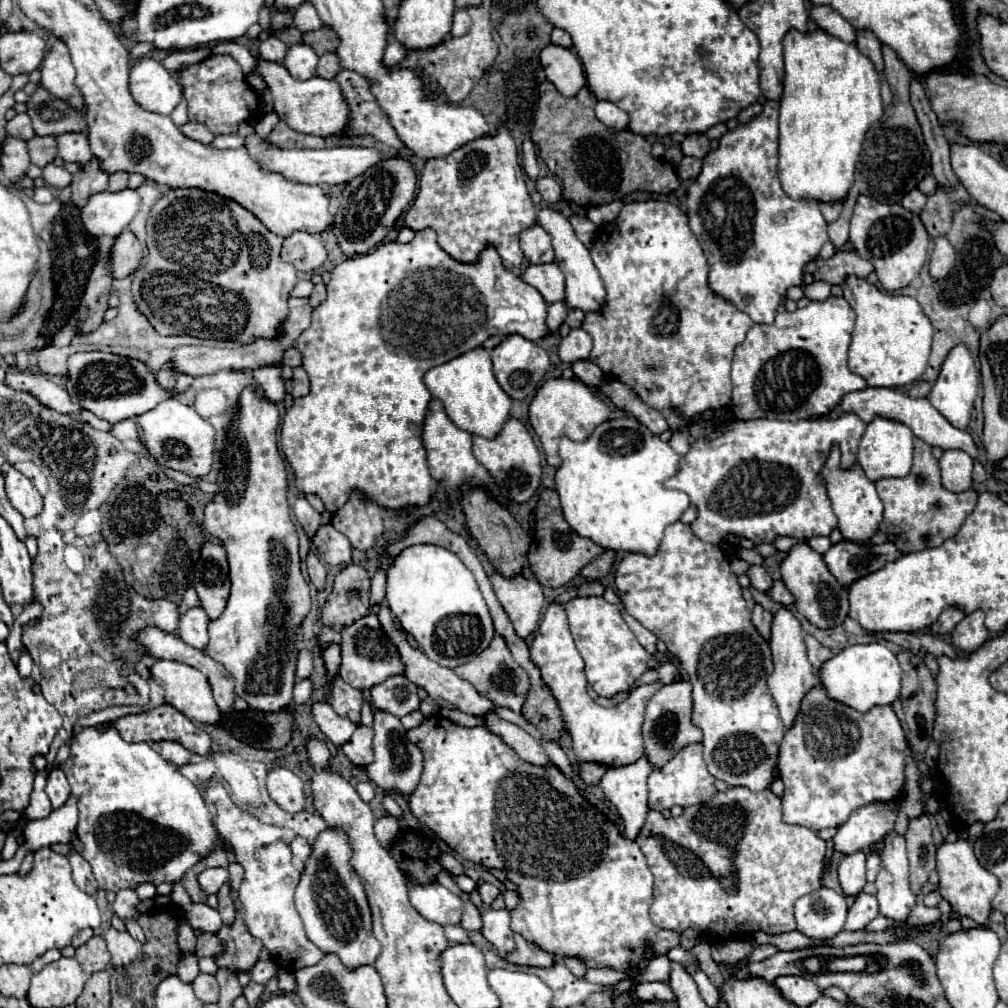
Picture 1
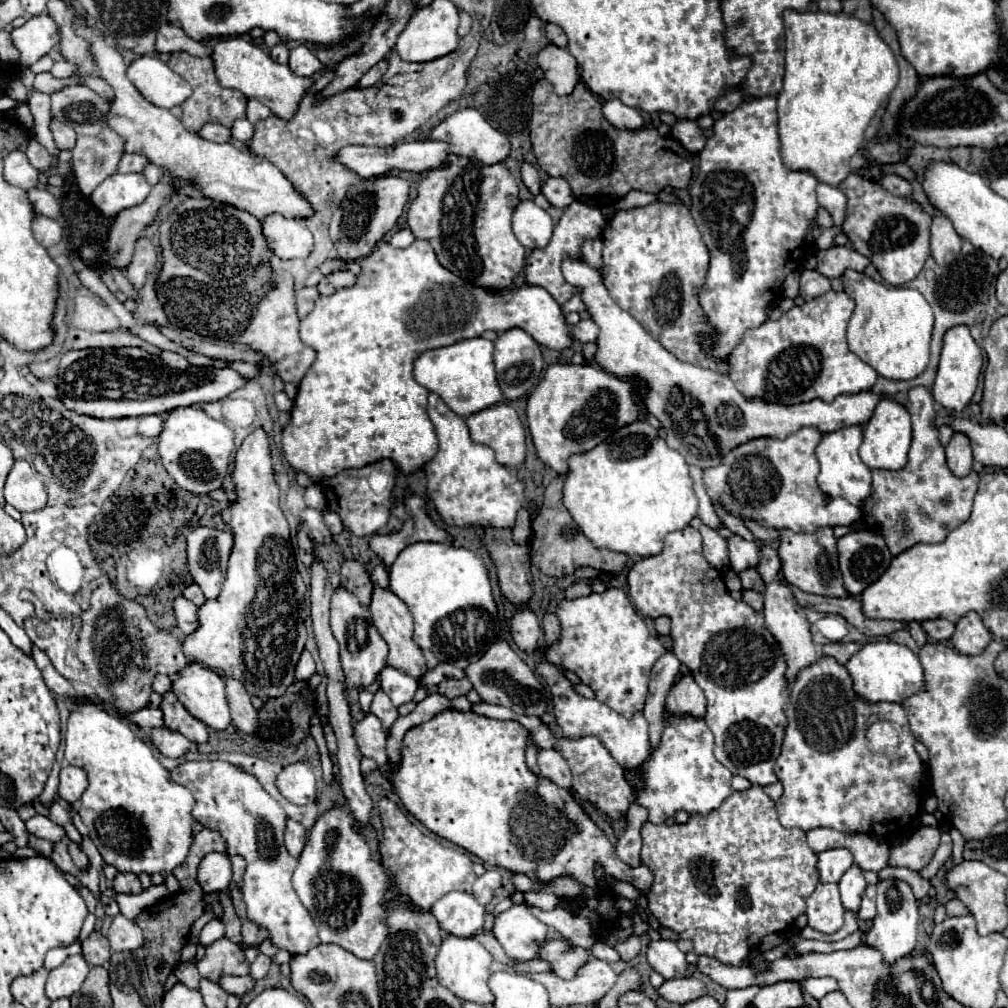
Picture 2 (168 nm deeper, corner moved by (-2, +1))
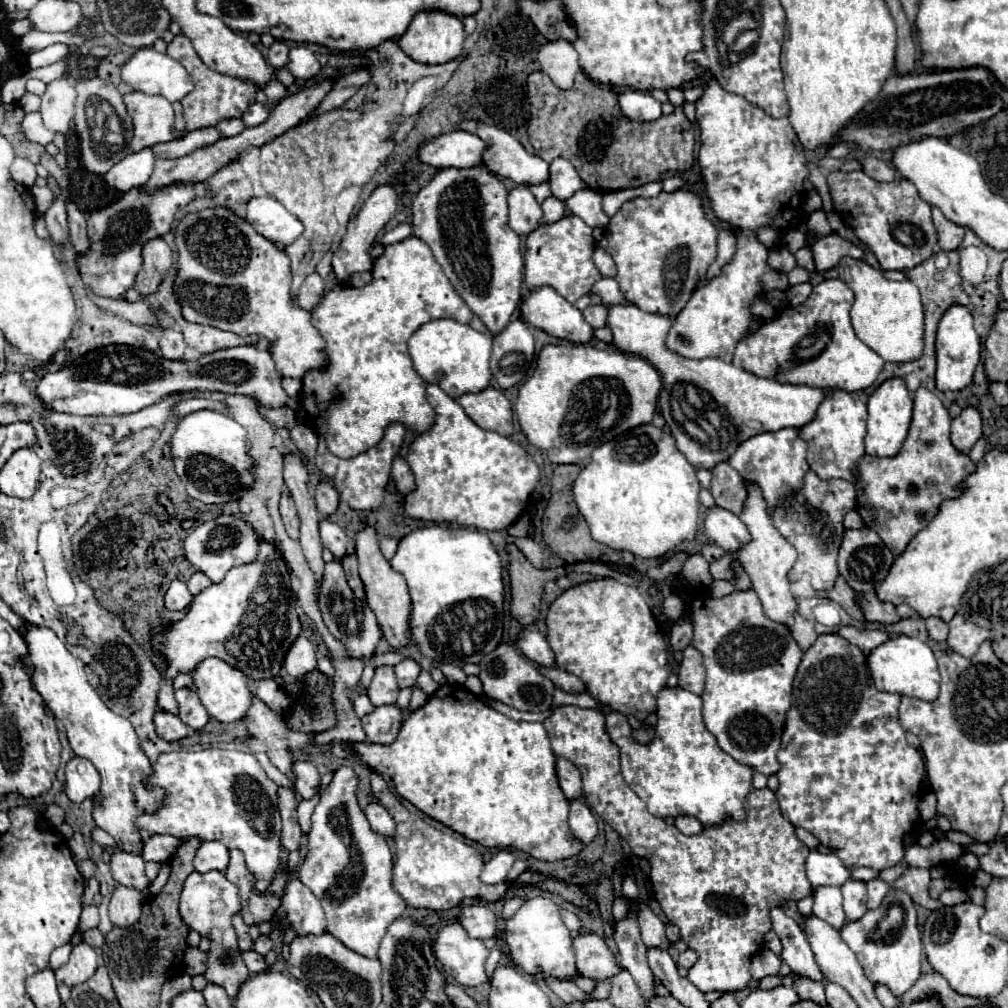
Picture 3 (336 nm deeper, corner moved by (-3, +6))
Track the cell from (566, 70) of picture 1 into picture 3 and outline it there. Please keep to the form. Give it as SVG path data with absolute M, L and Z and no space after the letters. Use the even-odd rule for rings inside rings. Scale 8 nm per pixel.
M568 40L546 42L538 52L538 62L542 72L548 74L560 90L570 90L574 76L580 72L578 54Z

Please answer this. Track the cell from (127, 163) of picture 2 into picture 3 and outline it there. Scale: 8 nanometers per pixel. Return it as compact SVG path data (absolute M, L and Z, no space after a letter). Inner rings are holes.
M132 92L124 96L124 102L134 122L134 138L130 142L132 152L174 140L174 110L164 96Z

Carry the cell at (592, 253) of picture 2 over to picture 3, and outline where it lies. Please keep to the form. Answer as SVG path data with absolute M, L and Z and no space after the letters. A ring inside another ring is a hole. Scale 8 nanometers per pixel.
M602 248L594 250L594 264L596 264L596 268L600 270L602 276L606 276L606 278L616 276L616 264L614 264L612 256L606 250L602 250Z

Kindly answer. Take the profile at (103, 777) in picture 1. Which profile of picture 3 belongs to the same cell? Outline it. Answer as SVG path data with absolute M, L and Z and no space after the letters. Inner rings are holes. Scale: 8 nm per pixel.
M26 624L22 638L28 648L24 664L32 668L32 688L46 700L46 706L58 720L66 720L68 740L76 756L88 758L102 776L100 794L104 796L104 800L96 804L92 814L96 824L118 840L120 850L134 854L142 852L144 840L136 826L136 816L140 812L154 812L162 804L164 790L146 790L142 784L144 778L152 772L152 766L140 748L134 726L126 718L114 714L100 700L86 678L84 662L72 656L64 642L50 628Z

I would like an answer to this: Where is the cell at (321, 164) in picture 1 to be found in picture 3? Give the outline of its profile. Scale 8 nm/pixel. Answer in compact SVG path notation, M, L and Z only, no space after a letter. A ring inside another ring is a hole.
M456 130L420 146L420 160L434 168L472 168L484 164L488 144L476 134Z

